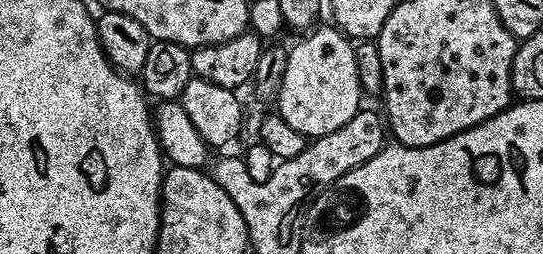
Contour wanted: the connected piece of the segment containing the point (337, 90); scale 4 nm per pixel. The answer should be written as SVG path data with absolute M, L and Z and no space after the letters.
M337 27L322 28L315 28L309 35L303 36L306 37L303 41L289 46L284 67L284 79L280 83L280 91L276 98L276 111L282 116L284 123L288 123L288 127L300 131L308 139L323 137L336 131L336 127L344 127L344 123L348 123L348 119L352 119L358 114L358 110L363 104L362 100L364 100L360 75L356 71L356 55L351 38Z

